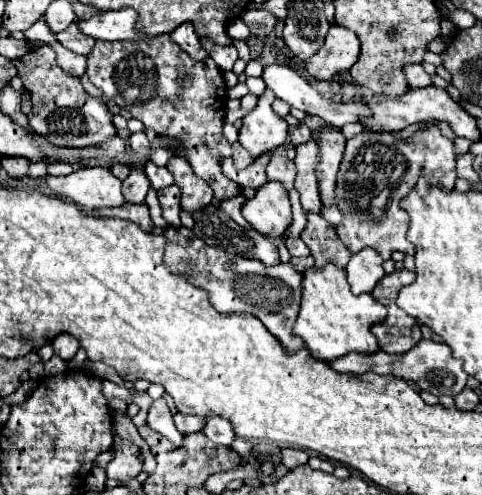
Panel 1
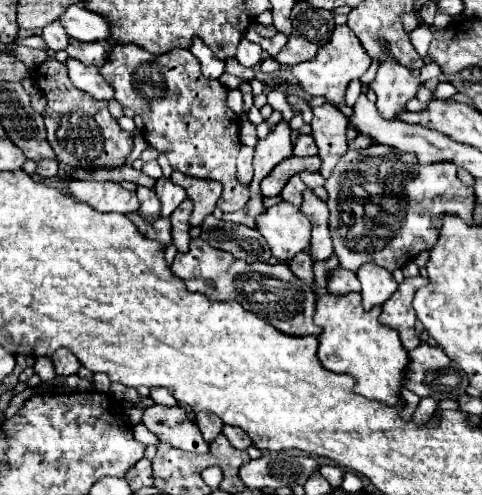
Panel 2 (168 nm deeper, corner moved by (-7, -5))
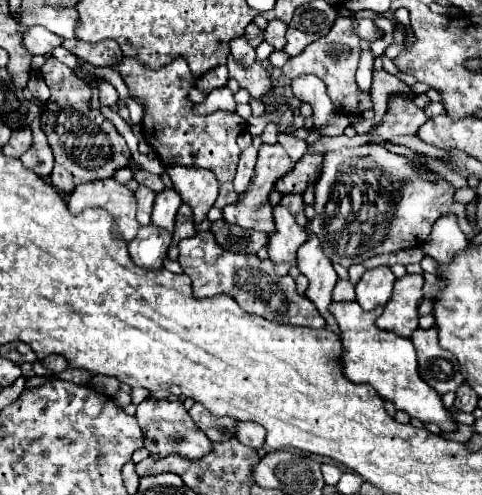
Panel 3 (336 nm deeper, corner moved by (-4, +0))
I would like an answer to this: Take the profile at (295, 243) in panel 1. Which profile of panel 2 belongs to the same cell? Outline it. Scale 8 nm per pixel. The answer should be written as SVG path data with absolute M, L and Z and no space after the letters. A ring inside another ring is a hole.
M298 252L288 266L292 268L292 272L294 272L300 280L304 278L304 282L312 286L312 282L314 282L314 274L312 274L314 262L312 262L312 258L308 256L308 252Z

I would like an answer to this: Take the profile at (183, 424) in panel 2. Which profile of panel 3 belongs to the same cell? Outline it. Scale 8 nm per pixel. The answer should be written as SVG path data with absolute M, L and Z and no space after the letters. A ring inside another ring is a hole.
M145 399L137 405L137 423L141 431L145 431L145 449L153 459L163 459L165 455L181 455L185 459L201 459L209 455L211 441L209 437L193 423L191 415L183 407L181 401L167 401L167 399Z

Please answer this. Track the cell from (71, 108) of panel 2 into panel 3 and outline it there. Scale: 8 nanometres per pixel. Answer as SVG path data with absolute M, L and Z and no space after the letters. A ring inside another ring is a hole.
M55 57L45 61L41 75L51 89L51 97L43 111L43 131L55 155L55 167L51 173L53 187L71 193L81 183L107 179L113 177L117 169L129 167L131 151L113 123L107 121L99 109L91 107L91 87Z

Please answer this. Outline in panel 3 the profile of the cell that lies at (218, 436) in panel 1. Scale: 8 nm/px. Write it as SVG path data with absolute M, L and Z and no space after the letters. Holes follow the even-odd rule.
M239 423L237 425L237 439L247 447L261 449L265 443L265 429L257 423Z

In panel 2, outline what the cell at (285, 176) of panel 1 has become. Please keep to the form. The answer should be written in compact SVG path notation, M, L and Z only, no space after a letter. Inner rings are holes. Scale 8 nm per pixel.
M292 176L292 180L288 180L288 184L284 186L282 190L282 200L286 202L292 202L294 206L300 206L300 200L302 200L302 190L304 190L304 182L300 180L300 176Z

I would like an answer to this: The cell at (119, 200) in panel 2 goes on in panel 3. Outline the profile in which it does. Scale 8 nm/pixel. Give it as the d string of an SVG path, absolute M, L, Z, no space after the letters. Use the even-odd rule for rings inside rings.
M113 177L75 187L69 197L69 211L77 215L87 207L101 207L109 211L109 215L115 219L113 235L123 237L121 241L129 241L133 235L137 235L139 223L135 219L135 195L125 185L119 185Z

